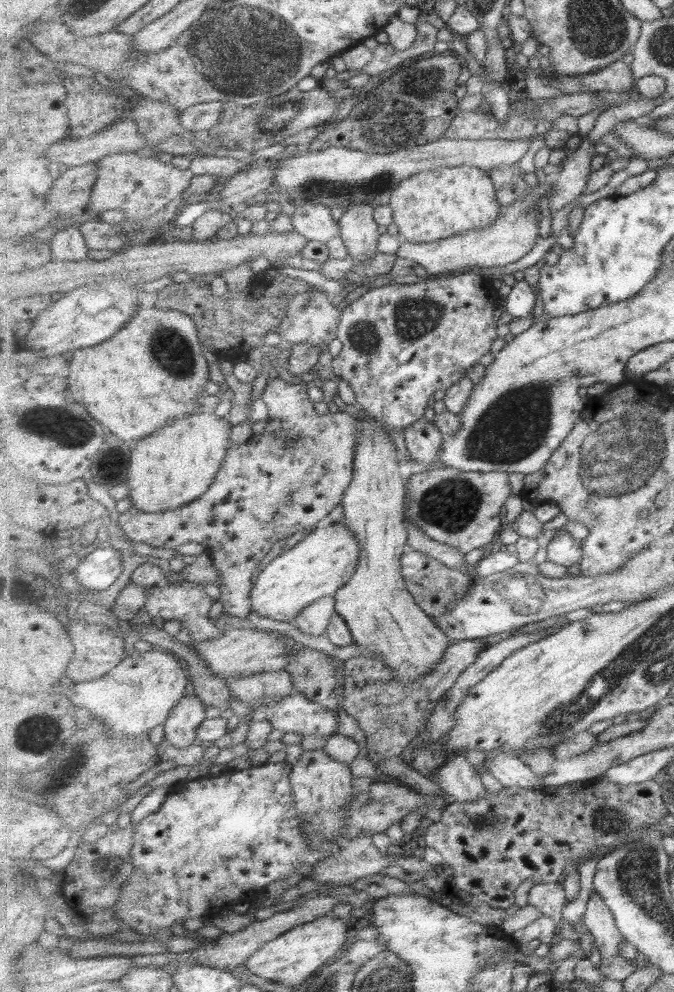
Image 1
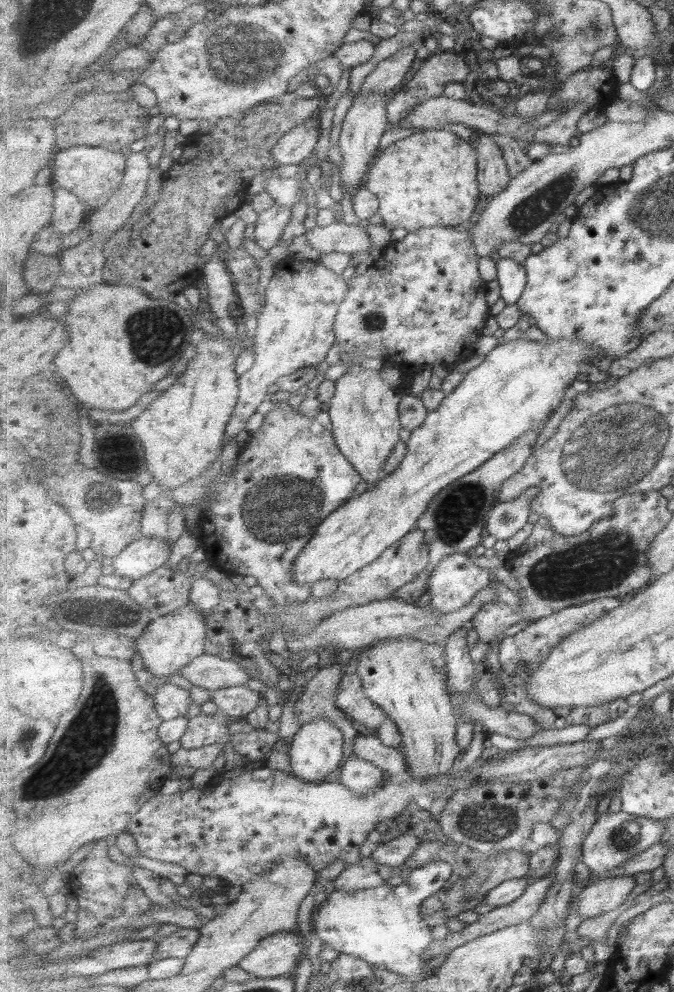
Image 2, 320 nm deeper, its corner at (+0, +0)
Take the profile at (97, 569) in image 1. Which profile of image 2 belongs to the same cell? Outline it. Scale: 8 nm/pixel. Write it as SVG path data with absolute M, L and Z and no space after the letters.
M140 537L114 559L116 574L137 580L165 566L171 558L171 546L159 538Z

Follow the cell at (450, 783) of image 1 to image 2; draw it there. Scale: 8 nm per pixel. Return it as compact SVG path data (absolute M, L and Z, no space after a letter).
M357 736L354 738L355 752L359 758L363 758L378 768L381 768L386 775L394 776L399 772L409 773L409 765L405 759L404 752L383 744L375 736Z

